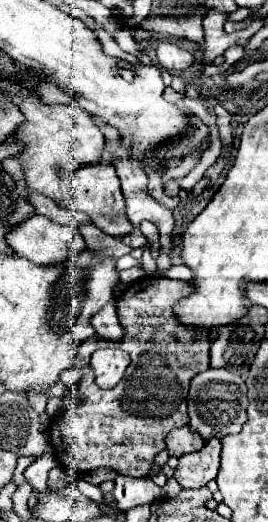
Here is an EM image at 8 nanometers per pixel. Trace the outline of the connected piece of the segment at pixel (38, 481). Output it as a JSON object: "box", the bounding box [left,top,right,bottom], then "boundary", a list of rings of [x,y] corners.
{"box":[25,454,57,502],"boundary":[[[45,454],[41,458],[37,458],[31,466],[27,466],[25,480],[35,488],[35,492],[39,494],[39,502],[45,500],[45,496],[49,496],[49,488],[47,488],[47,478],[49,478],[49,470],[57,466],[55,456],[53,454]]]}

